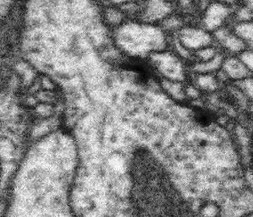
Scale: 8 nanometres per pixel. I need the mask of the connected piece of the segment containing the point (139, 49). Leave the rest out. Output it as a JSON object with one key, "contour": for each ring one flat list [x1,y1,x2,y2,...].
{"contour":[[127,20,112,28,111,36,115,46,132,58,146,62,153,51,167,51,166,31,158,24,147,24]]}

